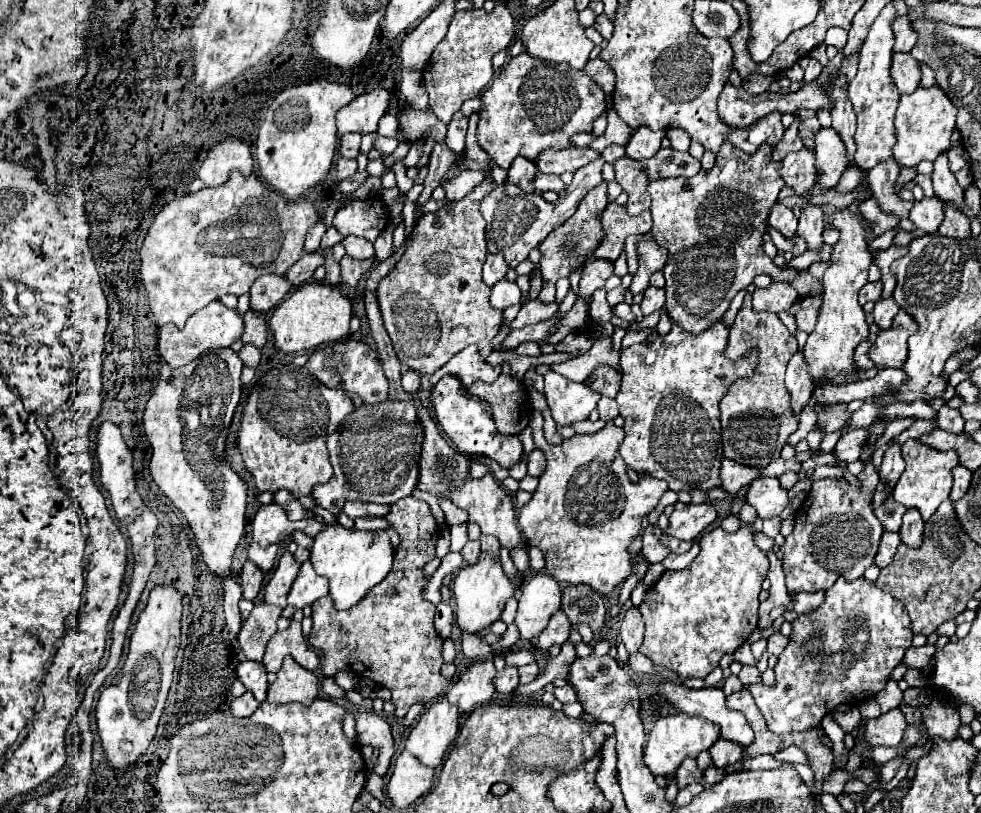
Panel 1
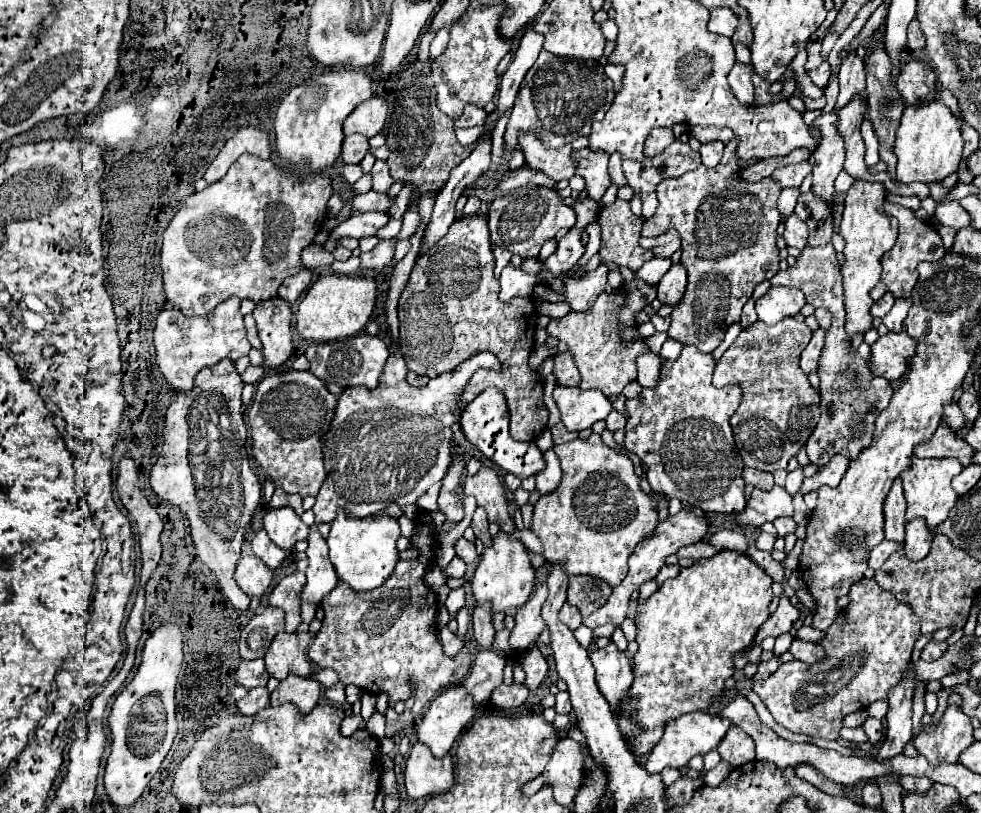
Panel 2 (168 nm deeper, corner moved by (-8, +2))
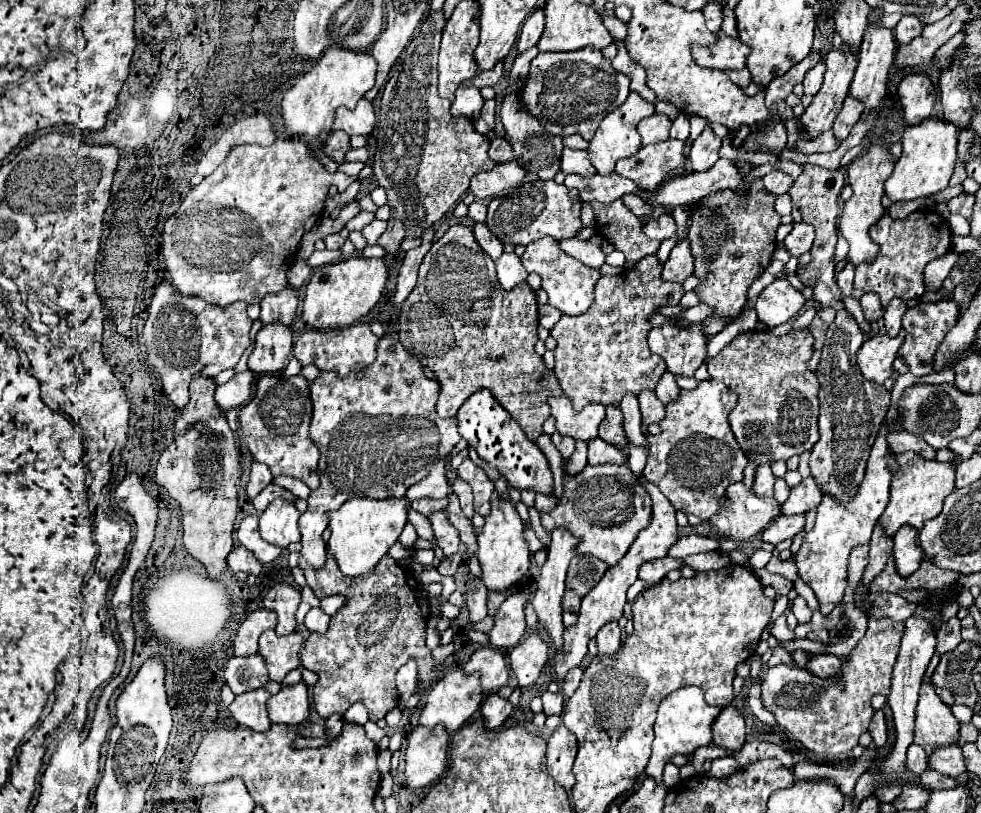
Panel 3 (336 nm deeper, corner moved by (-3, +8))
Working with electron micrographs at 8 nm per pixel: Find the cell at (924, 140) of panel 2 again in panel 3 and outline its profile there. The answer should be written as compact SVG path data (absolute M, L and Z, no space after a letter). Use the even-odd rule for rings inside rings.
M926 118L916 126L904 128L902 134L902 156L894 164L892 176L886 180L888 196L896 200L914 200L920 196L930 196L948 186L948 180L956 166L956 126L948 120Z

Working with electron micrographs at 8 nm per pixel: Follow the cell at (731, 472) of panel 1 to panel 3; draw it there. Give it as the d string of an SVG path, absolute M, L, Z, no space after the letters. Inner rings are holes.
M758 466L754 474L754 486L752 490L760 496L772 496L772 486L774 486L774 474L770 466Z

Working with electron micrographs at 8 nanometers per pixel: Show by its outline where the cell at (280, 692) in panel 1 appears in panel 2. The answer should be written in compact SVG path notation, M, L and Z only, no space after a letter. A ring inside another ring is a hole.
M287 676L285 680L281 680L279 688L271 694L271 706L281 706L281 704L295 704L299 712L309 714L319 700L321 694L321 684L309 678L301 678L301 676Z

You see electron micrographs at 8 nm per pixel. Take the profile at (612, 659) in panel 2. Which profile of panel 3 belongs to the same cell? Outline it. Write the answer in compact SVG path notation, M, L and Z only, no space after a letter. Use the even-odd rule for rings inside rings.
M608 622L598 634L596 634L596 642L598 642L598 656L614 656L620 646L622 646L622 634L616 622Z

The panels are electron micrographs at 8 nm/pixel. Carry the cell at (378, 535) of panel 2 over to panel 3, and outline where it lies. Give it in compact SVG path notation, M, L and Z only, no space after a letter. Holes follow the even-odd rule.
M352 498L344 502L338 510L328 512L328 528L330 540L328 550L338 562L338 568L346 576L362 576L376 568L380 558L388 554L390 546L398 540L404 524L406 524L406 498L390 498L390 500L372 500L372 498Z

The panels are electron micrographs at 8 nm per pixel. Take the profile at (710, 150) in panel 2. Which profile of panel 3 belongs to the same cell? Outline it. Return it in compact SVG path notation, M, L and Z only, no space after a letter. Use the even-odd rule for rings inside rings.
M706 126L706 128L702 130L702 134L694 140L692 150L690 150L692 170L696 170L696 172L710 170L710 168L714 166L714 162L718 160L720 144L722 144L722 140L712 132L710 126Z

